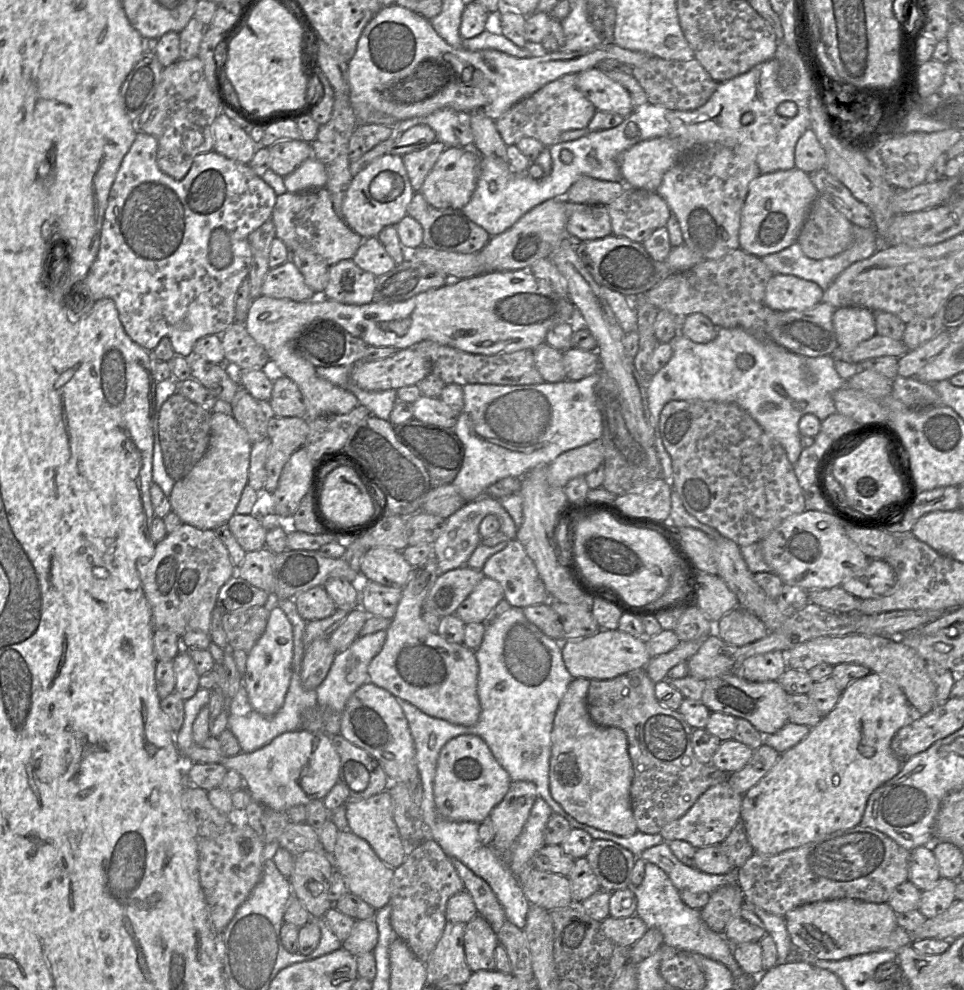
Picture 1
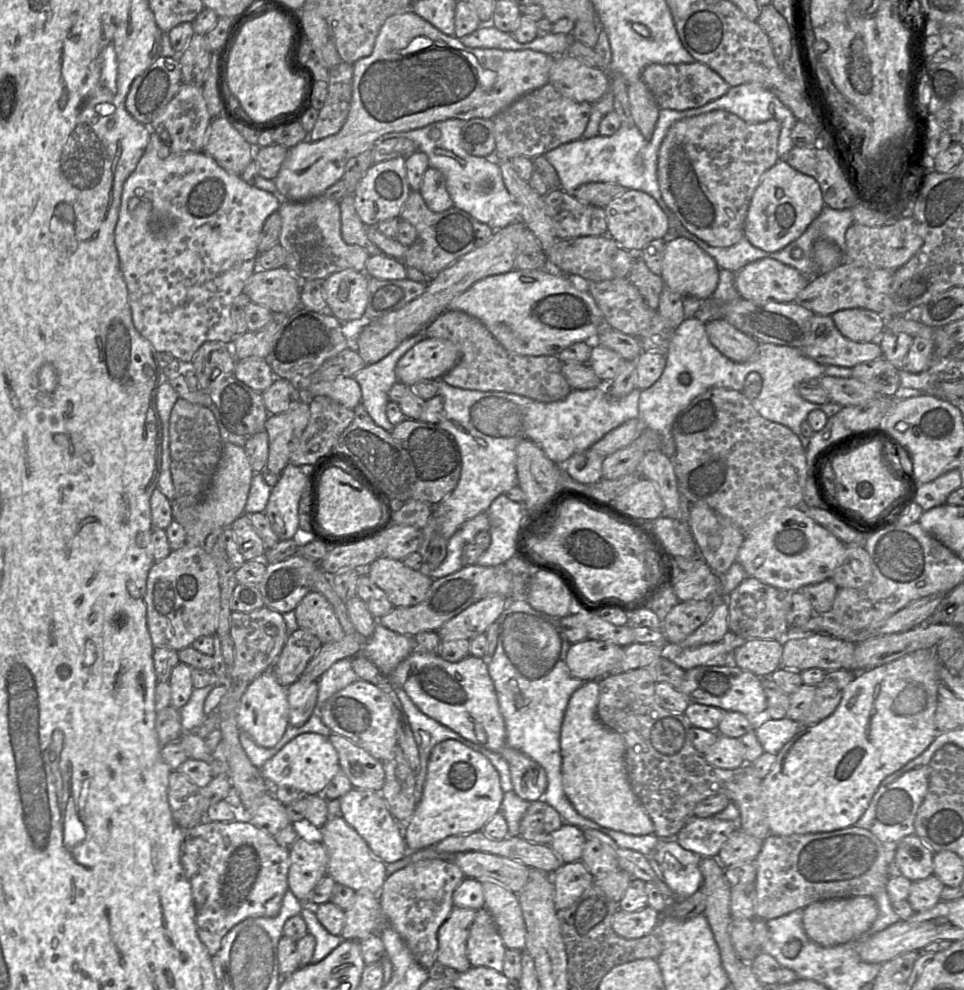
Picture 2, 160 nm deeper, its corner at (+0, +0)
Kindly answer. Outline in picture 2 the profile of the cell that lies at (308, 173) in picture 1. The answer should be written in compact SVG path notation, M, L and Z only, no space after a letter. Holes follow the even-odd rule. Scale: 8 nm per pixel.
M411 9L391 15L386 19L382 25L374 44L372 53L369 56L360 58L353 64L353 87L352 98L349 108L347 119L339 132L334 135L328 136L318 141L305 140L292 148L289 148L285 161L275 178L275 184L278 189L278 195L283 200L291 201L306 201L312 198L321 196L327 189L338 182L345 173L345 166L347 162L374 147L382 135L389 132L400 132L418 129L429 125L434 122L443 121L450 118L457 118L464 121L473 118L493 119L497 114L509 107L513 102L522 97L523 95L541 88L549 83L549 73L551 66L556 56L548 55L535 50L501 50L501 49L488 49L488 48L471 48L465 46L456 36L449 36L442 33L435 28L430 22L416 14ZM491 70L495 73L495 81L491 89L486 90L481 85L482 72Z

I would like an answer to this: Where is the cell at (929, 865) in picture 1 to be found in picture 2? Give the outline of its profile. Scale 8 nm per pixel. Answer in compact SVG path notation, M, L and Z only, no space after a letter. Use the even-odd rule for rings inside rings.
M915 834L902 838L896 848L894 870L910 881L933 875L934 852Z

